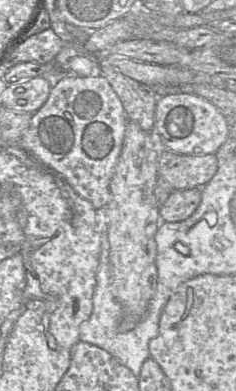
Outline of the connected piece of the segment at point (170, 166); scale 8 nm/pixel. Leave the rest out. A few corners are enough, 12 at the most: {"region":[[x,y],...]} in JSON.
{"region":[[163,151],[159,178],[176,191],[204,187],[216,154]]}

